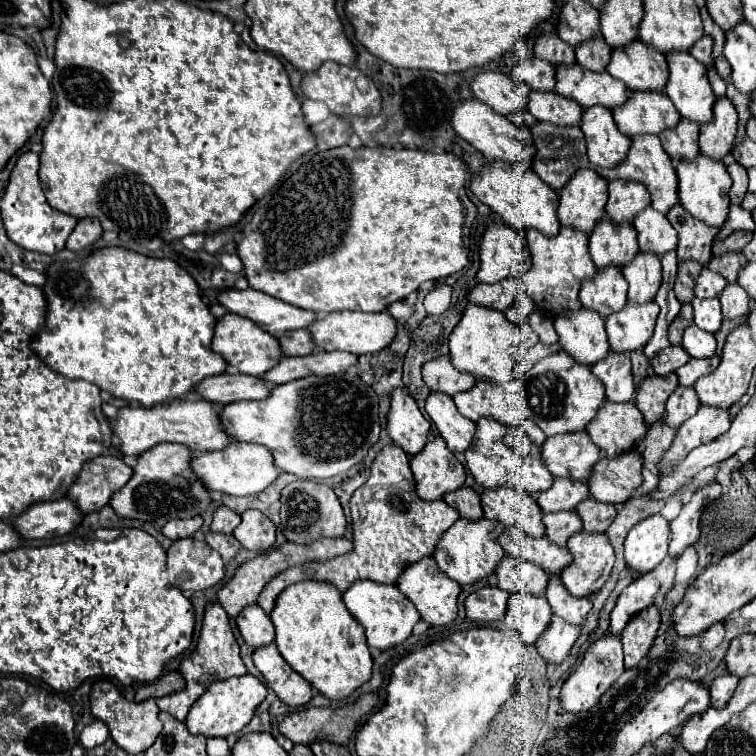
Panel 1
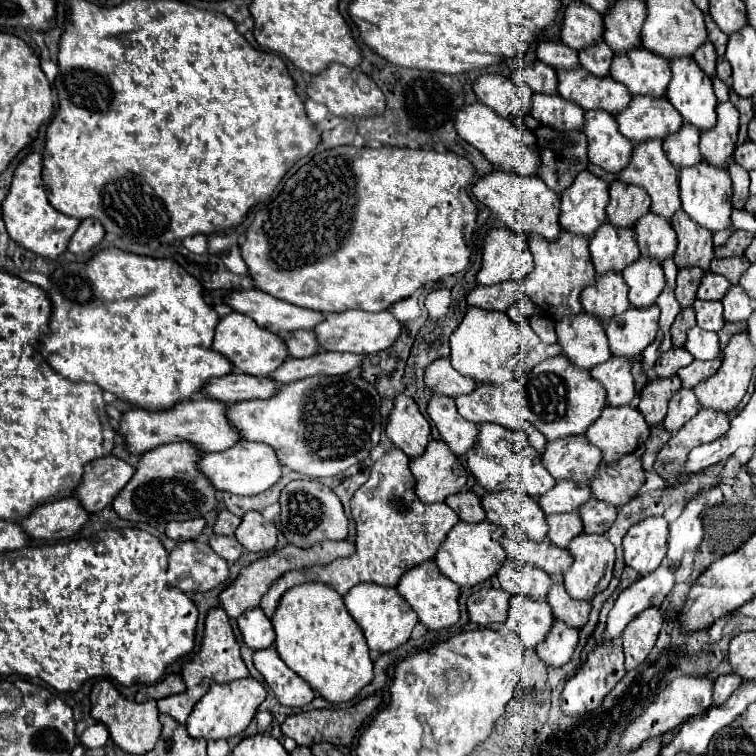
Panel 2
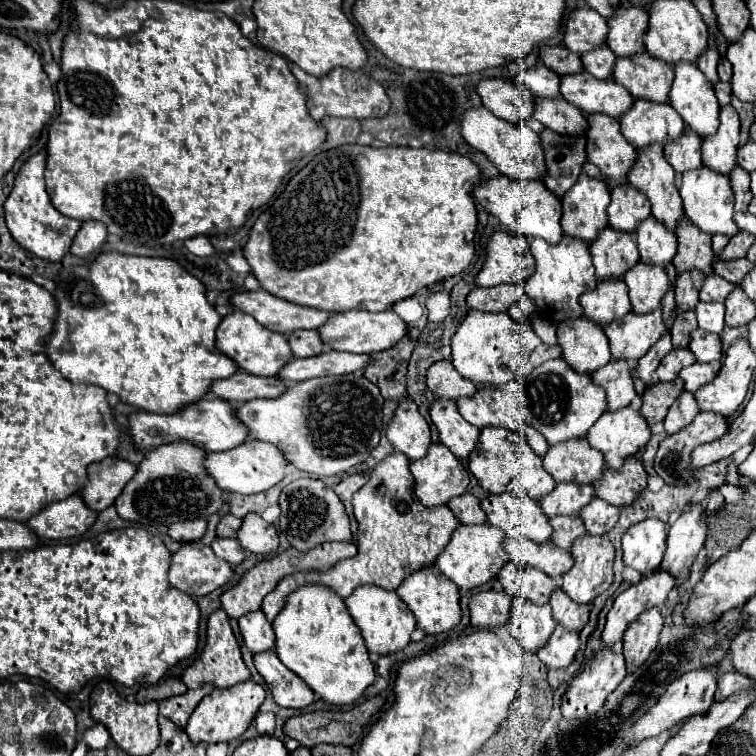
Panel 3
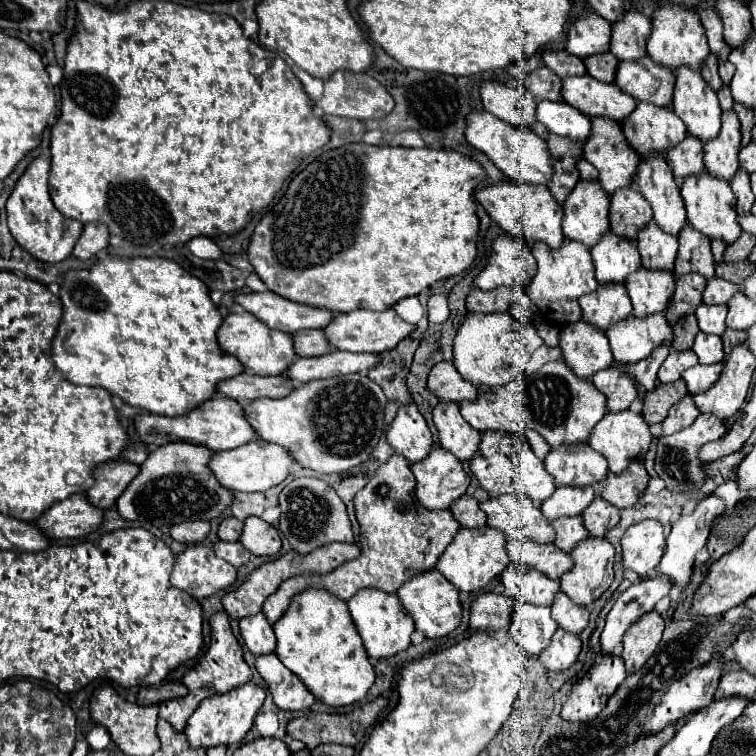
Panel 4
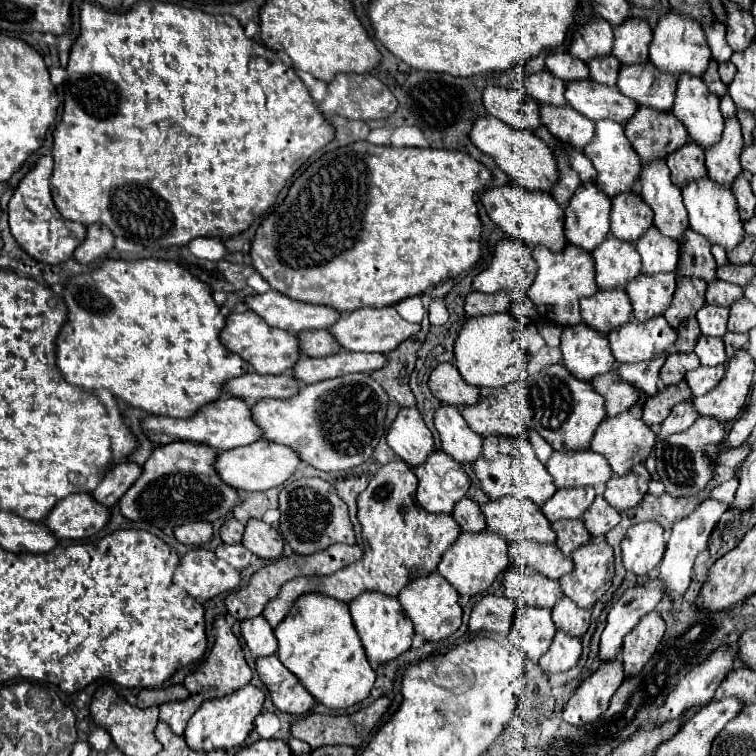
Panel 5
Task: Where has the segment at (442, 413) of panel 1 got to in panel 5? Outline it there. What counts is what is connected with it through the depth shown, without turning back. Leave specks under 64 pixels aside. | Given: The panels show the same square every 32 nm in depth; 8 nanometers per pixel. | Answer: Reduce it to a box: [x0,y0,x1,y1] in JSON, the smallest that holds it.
[434,404,482,464]

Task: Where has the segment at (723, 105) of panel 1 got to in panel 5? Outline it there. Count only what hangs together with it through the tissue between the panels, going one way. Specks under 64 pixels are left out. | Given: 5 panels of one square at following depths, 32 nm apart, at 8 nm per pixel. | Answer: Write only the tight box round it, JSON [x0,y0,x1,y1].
[706,118,742,184]

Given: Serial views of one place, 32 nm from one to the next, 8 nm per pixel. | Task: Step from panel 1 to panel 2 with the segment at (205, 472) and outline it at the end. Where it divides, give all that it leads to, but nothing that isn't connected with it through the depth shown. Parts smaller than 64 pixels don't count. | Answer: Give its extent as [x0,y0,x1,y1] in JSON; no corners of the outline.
[196,440,282,496]

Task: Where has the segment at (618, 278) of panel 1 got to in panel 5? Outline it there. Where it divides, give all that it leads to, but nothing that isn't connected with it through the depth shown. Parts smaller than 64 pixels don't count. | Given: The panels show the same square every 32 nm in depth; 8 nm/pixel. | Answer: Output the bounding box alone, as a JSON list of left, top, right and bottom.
[580,290,632,334]

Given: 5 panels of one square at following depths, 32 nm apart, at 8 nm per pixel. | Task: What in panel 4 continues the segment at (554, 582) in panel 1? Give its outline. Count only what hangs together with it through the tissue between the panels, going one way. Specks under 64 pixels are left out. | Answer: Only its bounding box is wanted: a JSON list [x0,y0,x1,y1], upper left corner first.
[552,592,590,634]

